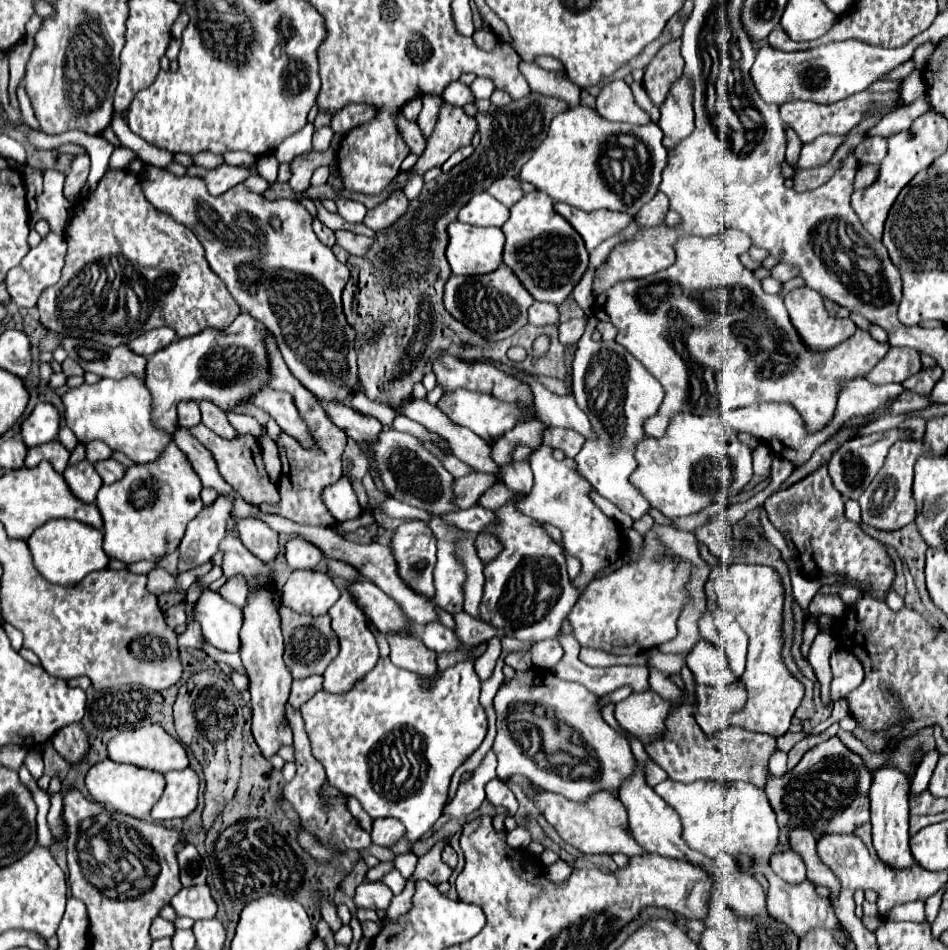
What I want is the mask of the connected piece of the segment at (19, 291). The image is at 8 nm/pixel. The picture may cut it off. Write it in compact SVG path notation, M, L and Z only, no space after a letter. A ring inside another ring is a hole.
M49 232L39 246L31 248L29 254L21 260L19 266L15 266L9 274L7 274L7 290L13 298L13 304L17 304L19 308L33 308L37 304L37 298L39 294L47 288L47 286L53 286L59 282L61 278L61 268L63 268L63 258L65 258L65 250L67 250L67 244L65 244L65 238L55 234L55 232Z

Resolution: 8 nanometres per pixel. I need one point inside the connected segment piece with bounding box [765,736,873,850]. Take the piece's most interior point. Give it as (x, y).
(827, 792)

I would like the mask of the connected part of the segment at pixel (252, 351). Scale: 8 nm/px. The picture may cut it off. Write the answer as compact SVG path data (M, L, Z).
M241 312L229 328L207 328L189 338L177 338L161 352L147 360L147 388L153 396L155 424L173 436L177 430L177 404L181 400L211 400L221 410L229 412L239 404L249 402L271 380L269 360L265 352L267 328Z

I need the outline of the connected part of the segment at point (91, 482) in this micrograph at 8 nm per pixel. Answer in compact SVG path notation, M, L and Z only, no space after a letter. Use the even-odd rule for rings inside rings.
M83 460L79 466L71 466L63 472L71 492L83 500L83 502L95 502L95 496L99 492L99 488L103 486L101 476L97 474L95 466L89 460Z

